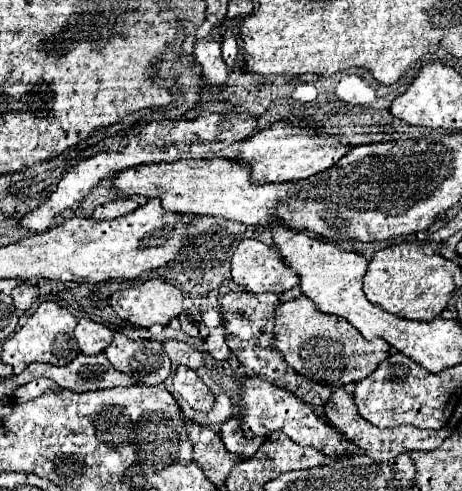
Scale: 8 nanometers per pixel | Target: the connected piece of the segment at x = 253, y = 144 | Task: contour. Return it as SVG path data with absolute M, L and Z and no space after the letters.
M280 120L270 128L252 134L236 152L236 160L252 168L254 184L270 184L270 182L302 180L312 174L318 174L336 164L348 150L350 146L344 144L340 136L320 134L316 128L304 126L300 122L290 124L286 120Z

